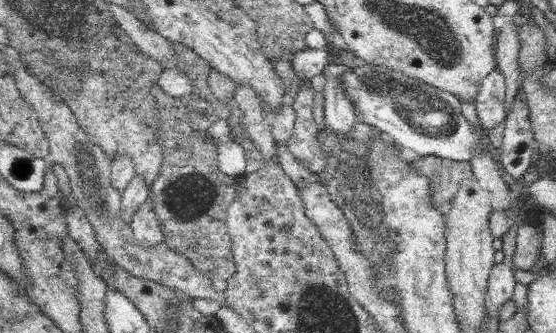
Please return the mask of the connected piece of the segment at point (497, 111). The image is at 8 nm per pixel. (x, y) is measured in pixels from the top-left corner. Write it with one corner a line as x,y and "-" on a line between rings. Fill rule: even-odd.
499,68
481,82
479,94
473,102
484,132
495,128
505,118
505,77

